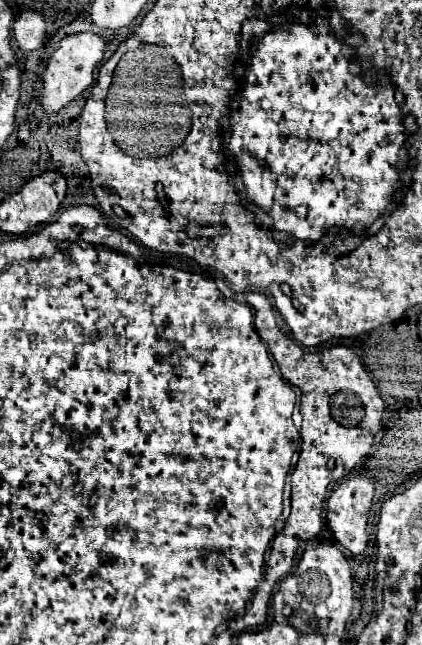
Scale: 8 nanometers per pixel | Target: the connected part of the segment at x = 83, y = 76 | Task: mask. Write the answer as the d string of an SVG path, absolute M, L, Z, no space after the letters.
M79 32L79 34L63 38L59 48L49 58L49 64L43 76L43 92L41 92L43 108L47 112L59 112L73 98L77 98L83 90L87 90L95 80L95 70L99 62L103 60L105 50L107 50L107 38L95 32Z

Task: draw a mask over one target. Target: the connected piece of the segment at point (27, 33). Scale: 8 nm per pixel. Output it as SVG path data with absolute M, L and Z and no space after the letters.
M23 12L15 24L13 24L13 34L21 50L37 50L43 46L47 32L47 24L37 12Z

